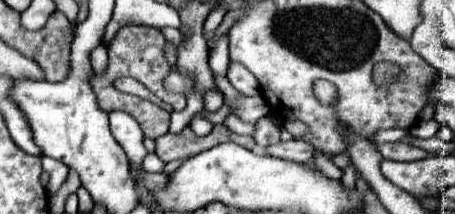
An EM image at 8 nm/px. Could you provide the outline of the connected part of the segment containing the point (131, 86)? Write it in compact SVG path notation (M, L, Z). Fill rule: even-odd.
M127 78L127 80L117 80L115 82L117 84L117 90L121 90L121 92L129 92L129 94L133 94L133 96L139 96L139 98L145 98L145 100L151 100L153 104L159 104L163 110L167 110L167 112L173 112L173 108L169 106L169 104L165 104L163 100L159 100L153 92L149 92L141 82L137 82L135 78Z

